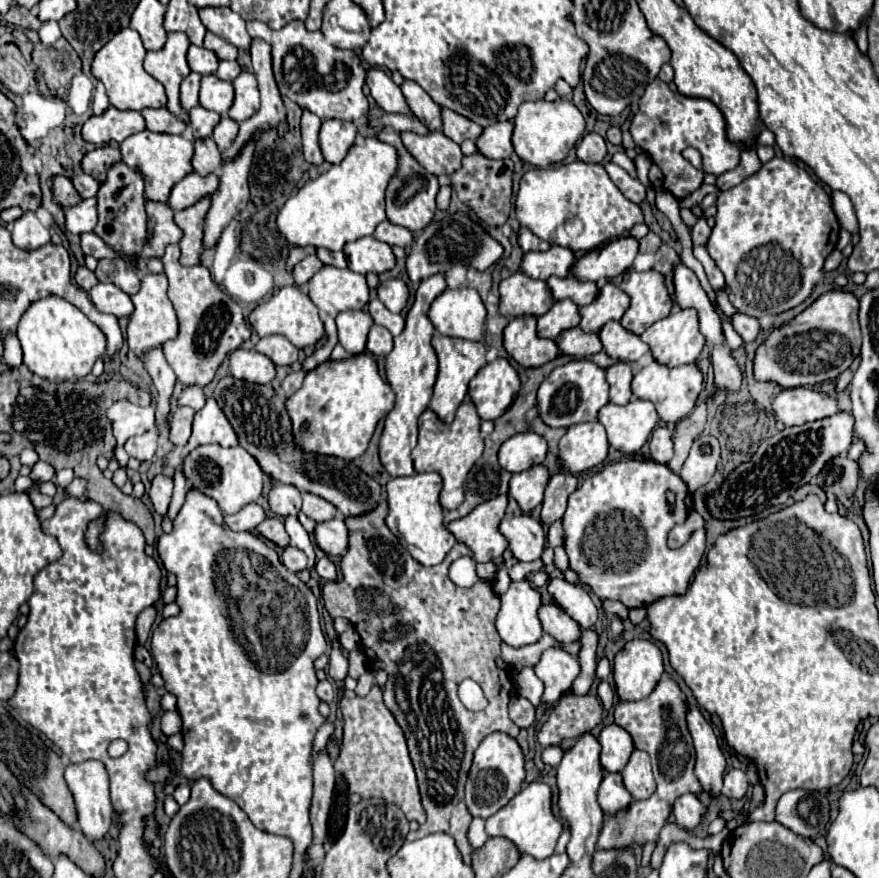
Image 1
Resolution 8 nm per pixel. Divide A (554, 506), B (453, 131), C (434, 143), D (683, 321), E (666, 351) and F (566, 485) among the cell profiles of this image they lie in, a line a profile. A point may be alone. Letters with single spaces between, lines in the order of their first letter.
A F
B
C
D E

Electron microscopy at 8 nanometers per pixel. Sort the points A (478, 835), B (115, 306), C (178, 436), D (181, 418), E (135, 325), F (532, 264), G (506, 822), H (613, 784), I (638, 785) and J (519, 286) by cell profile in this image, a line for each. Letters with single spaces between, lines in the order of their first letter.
A
B
C D
E
F
G
H
I
J

